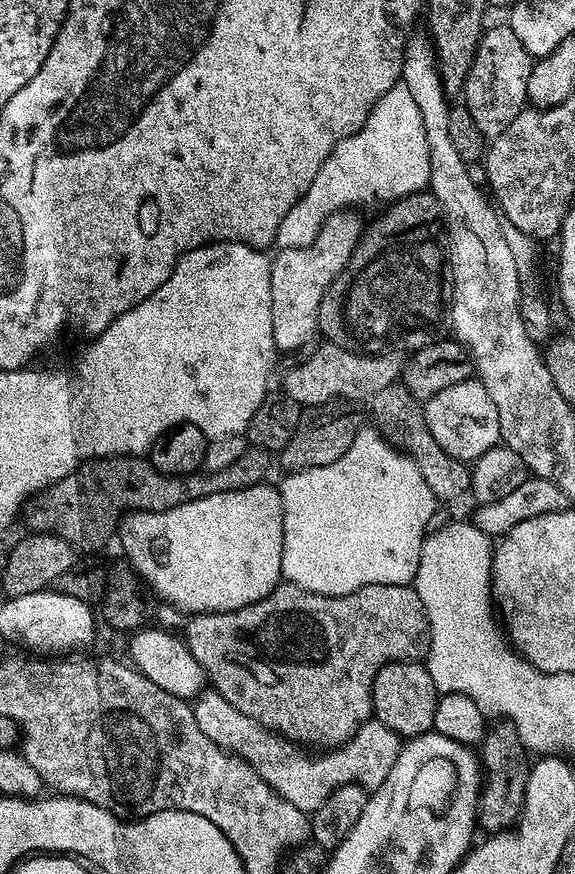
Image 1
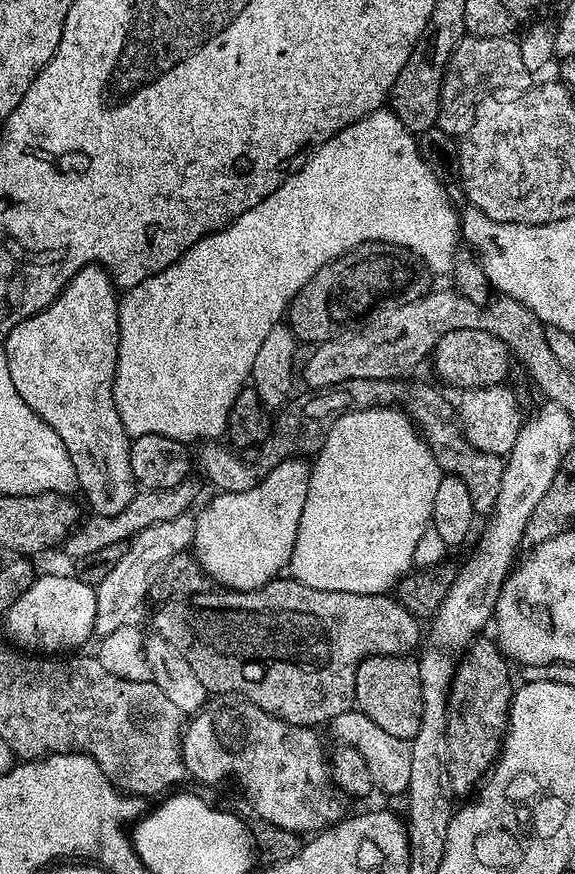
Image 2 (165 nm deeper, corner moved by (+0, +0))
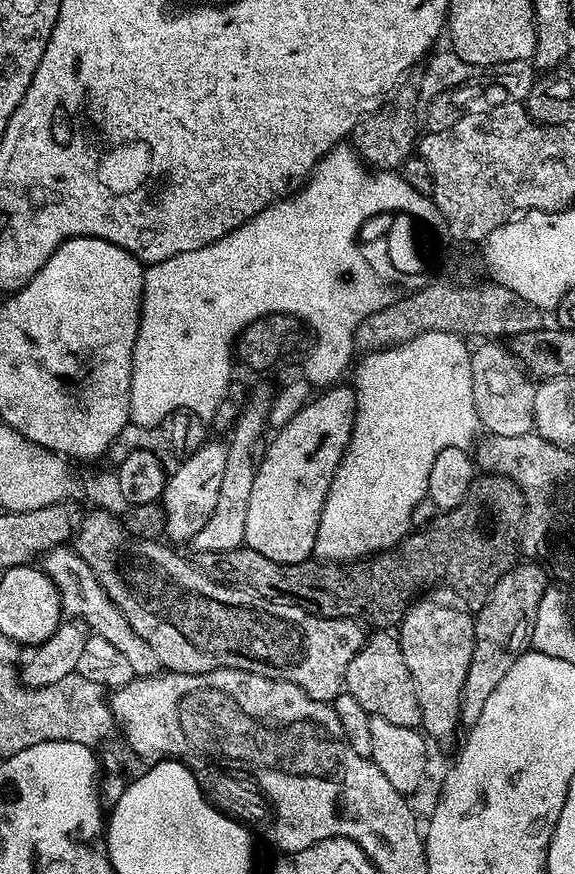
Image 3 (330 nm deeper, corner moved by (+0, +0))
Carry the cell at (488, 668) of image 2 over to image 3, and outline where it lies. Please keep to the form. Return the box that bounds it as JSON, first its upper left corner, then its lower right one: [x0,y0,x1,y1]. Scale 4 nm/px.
[399,596,475,744]

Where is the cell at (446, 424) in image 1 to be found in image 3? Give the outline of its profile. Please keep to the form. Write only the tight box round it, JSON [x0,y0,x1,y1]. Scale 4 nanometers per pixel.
[472,342,534,436]

